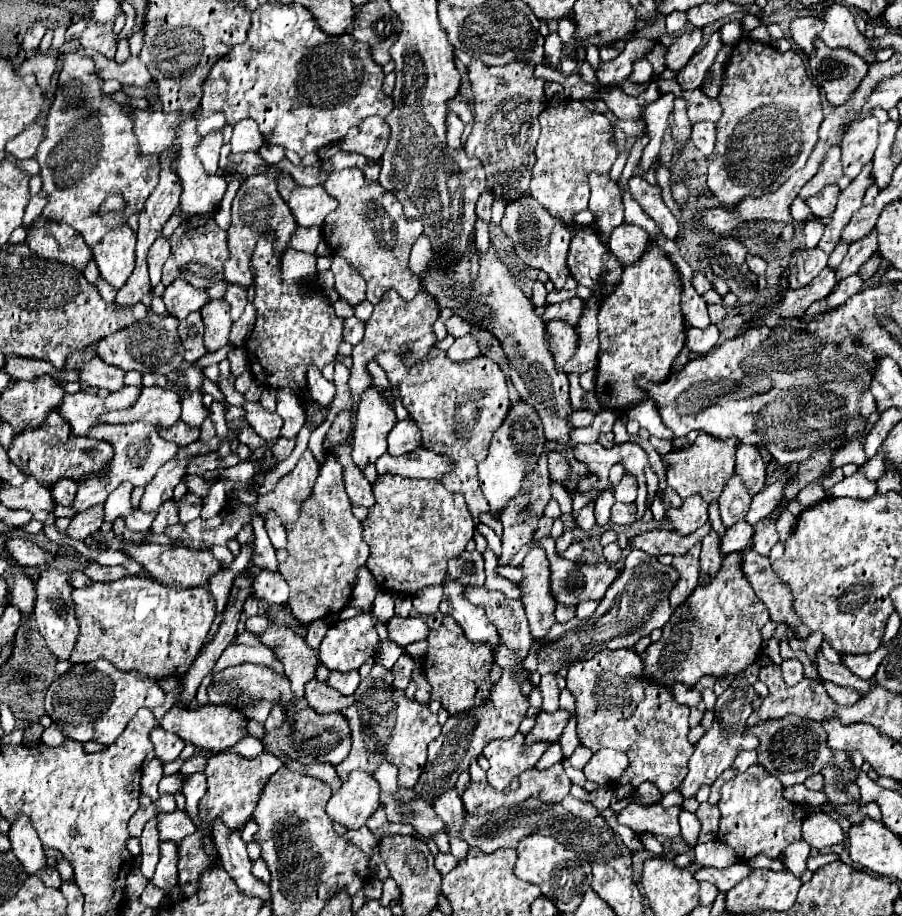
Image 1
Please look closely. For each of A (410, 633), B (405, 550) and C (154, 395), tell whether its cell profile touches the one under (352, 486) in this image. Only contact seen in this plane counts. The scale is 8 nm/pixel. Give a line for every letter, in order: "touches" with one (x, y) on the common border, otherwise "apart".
A: apart
B: touches (374, 498)
C: apart

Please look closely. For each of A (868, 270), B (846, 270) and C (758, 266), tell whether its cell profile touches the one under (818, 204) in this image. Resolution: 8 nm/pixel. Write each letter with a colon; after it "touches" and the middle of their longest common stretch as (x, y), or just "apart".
A: apart
B: apart
C: apart

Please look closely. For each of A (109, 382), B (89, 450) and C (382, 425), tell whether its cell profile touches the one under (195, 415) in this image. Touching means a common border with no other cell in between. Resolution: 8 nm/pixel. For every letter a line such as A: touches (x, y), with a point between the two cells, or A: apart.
A: apart
B: apart
C: apart

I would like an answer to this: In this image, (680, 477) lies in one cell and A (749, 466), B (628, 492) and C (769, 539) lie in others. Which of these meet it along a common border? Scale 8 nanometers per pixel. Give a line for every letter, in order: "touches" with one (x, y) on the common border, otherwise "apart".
A: touches (735, 459)
B: apart
C: apart

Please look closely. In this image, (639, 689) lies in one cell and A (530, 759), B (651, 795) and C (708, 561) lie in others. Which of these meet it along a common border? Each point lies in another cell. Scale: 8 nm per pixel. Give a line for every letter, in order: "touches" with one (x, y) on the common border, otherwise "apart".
A: apart
B: touches (652, 783)
C: apart

